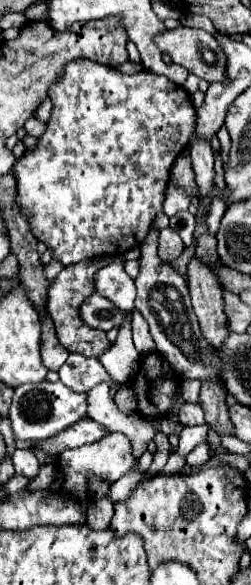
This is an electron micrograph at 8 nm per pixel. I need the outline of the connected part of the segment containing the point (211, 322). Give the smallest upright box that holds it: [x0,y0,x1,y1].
[187,258,229,348]

